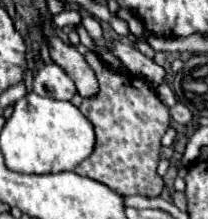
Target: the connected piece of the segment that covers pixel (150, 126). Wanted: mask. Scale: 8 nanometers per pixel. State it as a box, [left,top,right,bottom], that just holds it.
[75,52,171,196]

